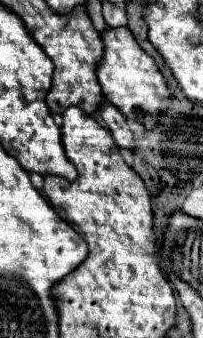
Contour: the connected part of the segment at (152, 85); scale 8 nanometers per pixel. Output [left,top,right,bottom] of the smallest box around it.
[96,27,170,119]

